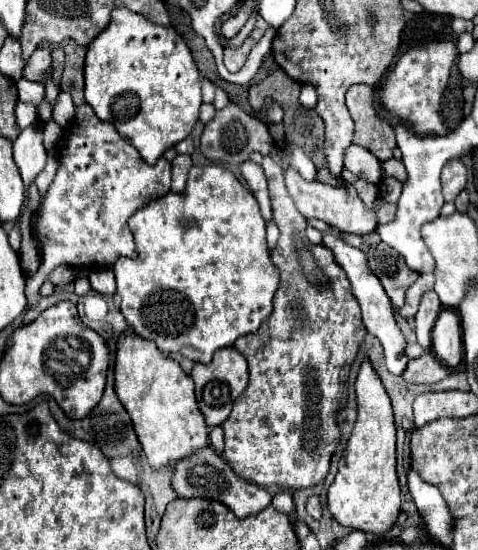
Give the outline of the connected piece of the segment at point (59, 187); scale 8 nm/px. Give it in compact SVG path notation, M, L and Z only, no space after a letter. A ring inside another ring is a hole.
M90 105L76 107L76 117L72 125L66 127L60 147L58 147L58 171L56 177L46 193L42 207L36 211L36 237L42 245L42 261L38 271L26 279L25 296L27 308L34 309L38 305L37 294L48 275L62 263L72 265L74 269L92 269L98 265L114 265L120 257L136 257L134 239L128 227L128 219L134 211L142 209L148 201L158 197L158 183L160 183L160 197L170 191L170 163L160 157L156 165L148 165L136 147L132 147L126 139L118 135L118 131L96 117Z

